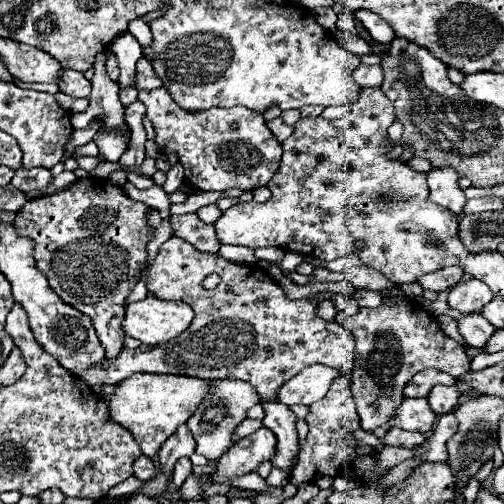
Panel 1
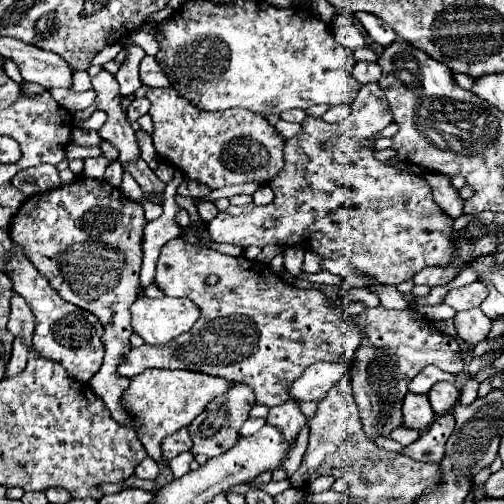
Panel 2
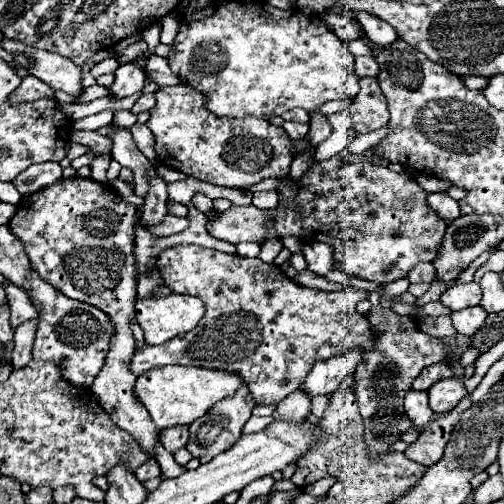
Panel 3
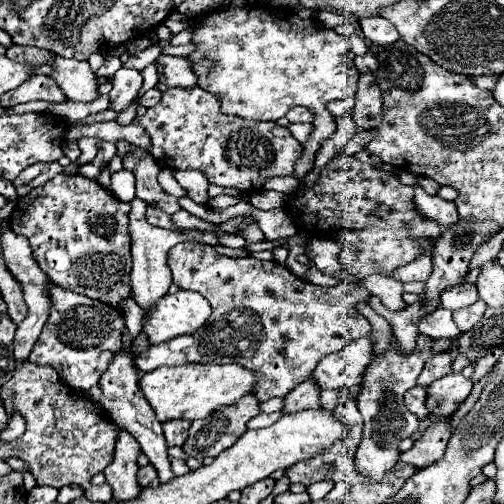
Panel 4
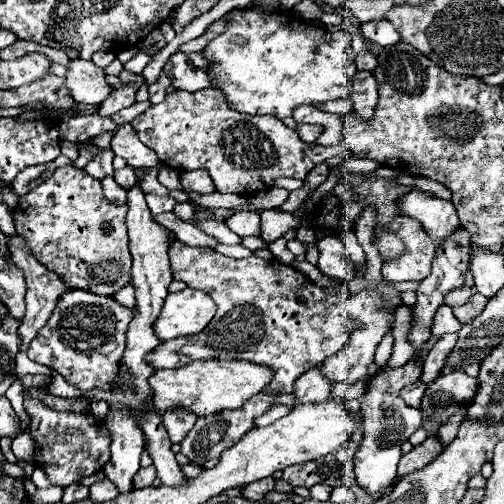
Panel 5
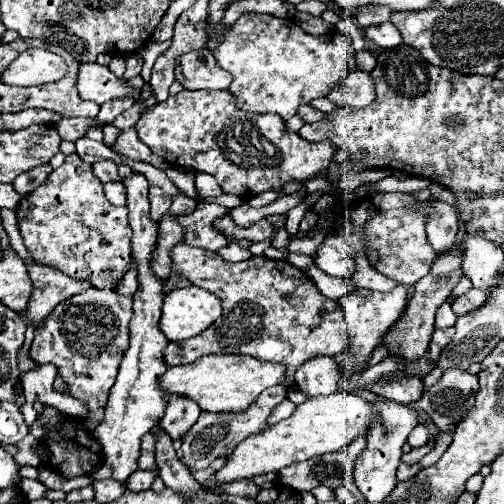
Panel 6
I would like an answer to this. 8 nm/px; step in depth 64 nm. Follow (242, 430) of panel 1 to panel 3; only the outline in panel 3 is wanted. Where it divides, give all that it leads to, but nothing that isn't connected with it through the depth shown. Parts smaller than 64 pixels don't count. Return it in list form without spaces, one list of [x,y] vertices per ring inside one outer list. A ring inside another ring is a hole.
[[[252,416],[246,424],[244,424],[244,434],[250,434],[250,432],[258,432],[258,430],[264,430],[274,418],[272,416]]]

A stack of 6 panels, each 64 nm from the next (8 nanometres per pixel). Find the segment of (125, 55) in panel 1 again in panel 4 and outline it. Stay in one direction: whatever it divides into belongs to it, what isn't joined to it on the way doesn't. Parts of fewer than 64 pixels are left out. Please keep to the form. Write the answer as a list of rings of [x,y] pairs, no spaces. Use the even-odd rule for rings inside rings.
[[[120,68],[114,74],[114,88],[110,90],[110,110],[126,110],[142,88],[142,76],[138,70]]]

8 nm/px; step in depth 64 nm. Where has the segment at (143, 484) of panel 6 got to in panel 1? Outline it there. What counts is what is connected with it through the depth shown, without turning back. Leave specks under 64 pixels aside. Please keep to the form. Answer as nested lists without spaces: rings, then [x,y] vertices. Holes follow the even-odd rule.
[[[140,456],[134,464],[134,476],[142,482],[146,480],[152,480],[156,476],[156,468],[154,468],[154,462],[148,458],[148,456]]]

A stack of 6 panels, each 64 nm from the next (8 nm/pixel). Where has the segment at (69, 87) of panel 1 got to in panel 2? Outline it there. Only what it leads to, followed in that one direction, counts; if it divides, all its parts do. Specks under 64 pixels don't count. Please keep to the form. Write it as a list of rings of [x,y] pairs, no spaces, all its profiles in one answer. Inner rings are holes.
[[[80,70],[74,74],[74,86],[72,90],[76,92],[82,92],[82,90],[88,90],[90,88],[90,74],[86,70]]]

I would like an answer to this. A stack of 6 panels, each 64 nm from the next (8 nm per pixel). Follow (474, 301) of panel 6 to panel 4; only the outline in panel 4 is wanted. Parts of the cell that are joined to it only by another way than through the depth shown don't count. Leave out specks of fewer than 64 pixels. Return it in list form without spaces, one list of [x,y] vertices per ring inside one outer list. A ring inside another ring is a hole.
[[[476,300],[474,304],[456,310],[456,312],[454,312],[454,322],[458,324],[458,328],[460,328],[462,332],[466,332],[466,330],[470,330],[470,328],[482,318],[484,310],[486,310],[484,300]]]

